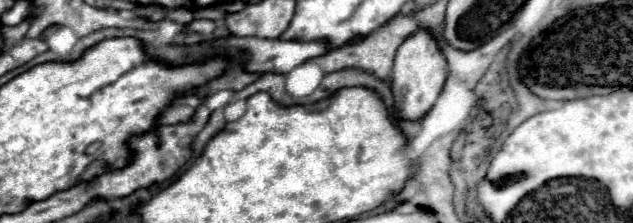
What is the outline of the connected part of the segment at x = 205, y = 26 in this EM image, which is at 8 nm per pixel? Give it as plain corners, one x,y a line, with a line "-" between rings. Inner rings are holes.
194,20
186,26
186,30
200,32
200,34
212,34
214,28
216,28
216,22
212,22
212,20

